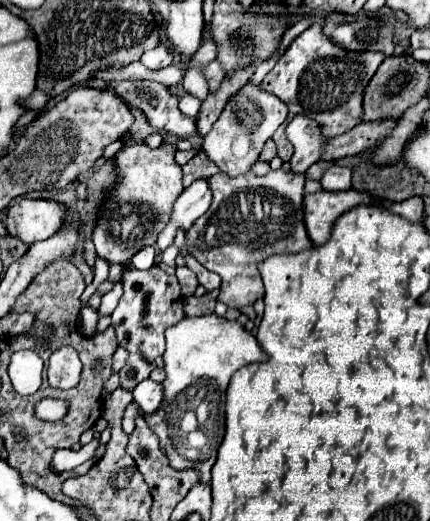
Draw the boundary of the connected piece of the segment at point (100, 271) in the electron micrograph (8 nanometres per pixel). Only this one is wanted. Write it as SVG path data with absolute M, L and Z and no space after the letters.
M97 256L95 262L94 278L91 284L86 286L86 290L84 290L84 294L82 294L82 306L84 306L86 298L88 298L90 294L94 294L94 292L98 290L100 284L102 284L108 278L109 268L110 263Z

